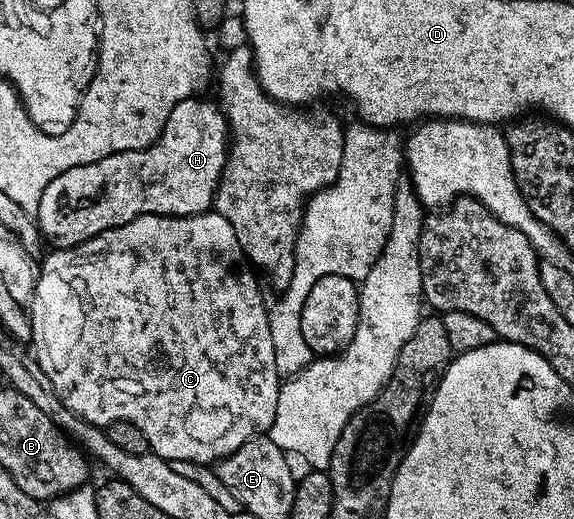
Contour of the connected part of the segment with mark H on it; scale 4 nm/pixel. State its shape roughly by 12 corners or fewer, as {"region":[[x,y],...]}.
{"region":[[182,100],[160,138],[54,176],[52,248],[138,216],[209,213],[223,110]]}

